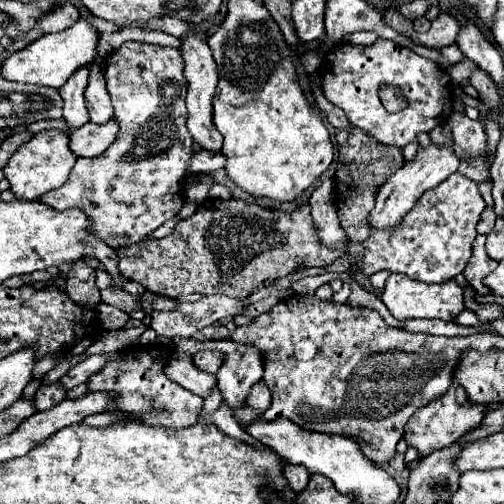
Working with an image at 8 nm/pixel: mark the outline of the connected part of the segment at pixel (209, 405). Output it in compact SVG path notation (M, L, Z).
M217 386L212 389L210 394L204 399L203 411L214 412L216 411L222 402L221 392Z

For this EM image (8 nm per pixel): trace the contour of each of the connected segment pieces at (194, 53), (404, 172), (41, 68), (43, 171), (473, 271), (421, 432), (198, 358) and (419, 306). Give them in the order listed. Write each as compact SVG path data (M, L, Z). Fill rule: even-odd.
M203 31L185 35L183 47L181 47L181 55L183 55L183 61L185 61L185 77L189 81L189 89L187 89L187 111L189 111L187 129L201 149L221 151L223 137L220 133L217 133L217 129L211 121L211 99L213 99L215 87L217 87L217 65L211 57L211 49L207 47L207 43L203 39L205 39Z
M453 141L443 143L443 145L429 143L427 147L419 147L417 155L411 161L407 161L381 187L381 191L377 195L377 203L375 203L375 207L373 207L371 215L369 215L369 225L377 227L377 229L391 229L391 227L395 227L401 221L401 217L415 205L419 195L423 195L423 191L427 191L431 187L437 187L441 181L445 181L455 171L457 171L457 155L453 151Z
M81 15L81 19L71 25L71 29L49 33L39 39L35 39L31 45L27 45L21 51L15 51L1 67L1 75L9 81L17 83L33 83L33 85L47 85L53 89L59 89L67 83L67 79L81 69L83 65L89 65L97 57L97 45L99 45L99 31Z
M45 129L39 131L27 141L23 147L19 147L9 163L5 165L3 173L7 181L11 183L11 191L17 199L39 199L43 193L55 189L57 185L63 185L77 161L77 155L69 149L69 133L63 129Z
M477 235L473 241L473 255L467 261L467 267L463 271L465 279L469 281L469 285L481 295L487 297L491 295L491 291L487 291L487 285L483 285L483 279L491 273L491 269L497 267L497 261L493 261L487 253L485 253L485 237Z
M451 385L451 389L443 393L443 397L437 397L435 401L431 401L431 405L425 405L423 409L419 409L419 413L415 413L415 417L411 417L411 421L407 421L405 441L407 445L417 447L421 457L429 455L431 451L445 449L447 445L453 445L455 441L459 441L467 433L467 429L469 431L475 429L481 423L483 413L485 413L485 407L471 403L461 385Z
M199 351L193 355L193 363L207 373L217 373L217 369L223 363L223 353L221 351Z
M391 273L389 275L389 279L385 283L385 289L383 289L383 295L381 295L381 301L391 311L391 315L399 321L401 319L411 319L411 317L451 321L453 317L457 317L465 309L463 289L453 279L445 281L445 283L439 283L439 285L429 285L429 283L423 283L423 281L413 281L407 275L401 275L401 273Z

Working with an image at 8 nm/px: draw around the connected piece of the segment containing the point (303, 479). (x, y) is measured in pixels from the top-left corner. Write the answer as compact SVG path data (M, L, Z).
M287 465L287 467L283 469L283 477L287 479L289 487L291 487L295 493L301 493L301 491L305 489L307 481L309 481L309 473L307 473L307 469L301 467L301 465Z

